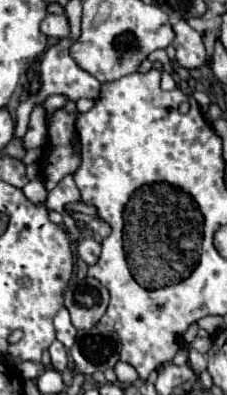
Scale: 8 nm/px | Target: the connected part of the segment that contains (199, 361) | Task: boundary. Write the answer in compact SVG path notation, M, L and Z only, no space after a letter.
M190 350L190 352L188 352L188 362L190 362L190 368L192 368L196 374L200 374L202 370L206 370L206 356L200 354L200 352L196 352L196 350Z

